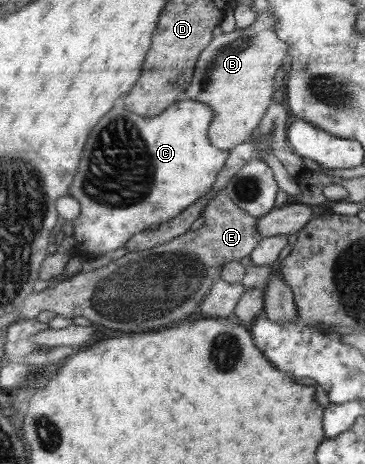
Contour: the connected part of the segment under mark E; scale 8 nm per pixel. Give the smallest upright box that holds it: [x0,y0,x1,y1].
[16,190,262,333]

